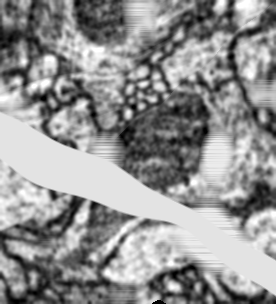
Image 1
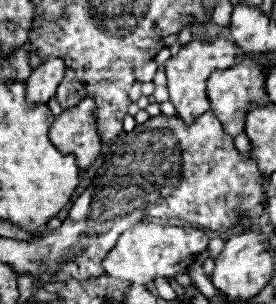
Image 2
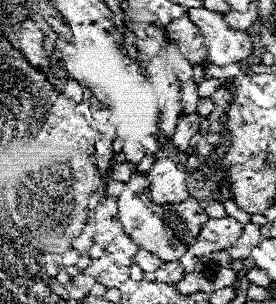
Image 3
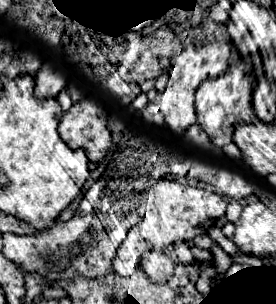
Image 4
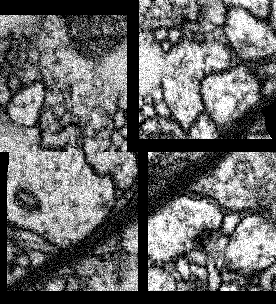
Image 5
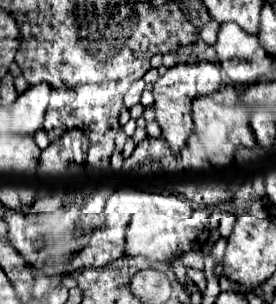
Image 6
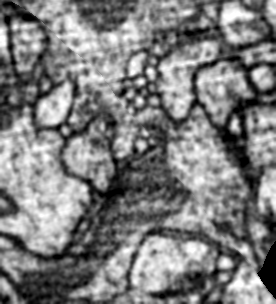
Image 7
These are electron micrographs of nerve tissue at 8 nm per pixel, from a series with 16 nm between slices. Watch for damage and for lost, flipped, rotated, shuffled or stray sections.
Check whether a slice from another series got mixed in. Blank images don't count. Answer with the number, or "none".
3

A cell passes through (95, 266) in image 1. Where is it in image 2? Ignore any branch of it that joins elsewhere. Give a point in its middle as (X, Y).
(162, 170)

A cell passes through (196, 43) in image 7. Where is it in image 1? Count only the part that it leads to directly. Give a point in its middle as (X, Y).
(184, 65)

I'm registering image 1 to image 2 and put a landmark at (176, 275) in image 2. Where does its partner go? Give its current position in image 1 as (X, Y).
(184, 271)

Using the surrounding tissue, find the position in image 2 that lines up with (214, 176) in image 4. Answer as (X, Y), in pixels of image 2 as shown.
(194, 214)

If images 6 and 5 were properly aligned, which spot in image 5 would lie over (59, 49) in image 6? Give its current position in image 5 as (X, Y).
(51, 50)

